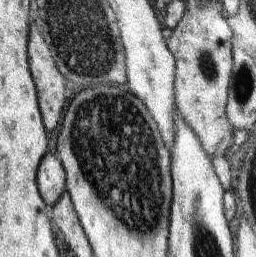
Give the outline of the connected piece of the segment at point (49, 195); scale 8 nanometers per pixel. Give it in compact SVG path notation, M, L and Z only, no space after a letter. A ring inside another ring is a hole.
M49 152L39 164L37 186L45 204L49 206L57 204L63 191L66 190L65 170L63 170L62 162Z

